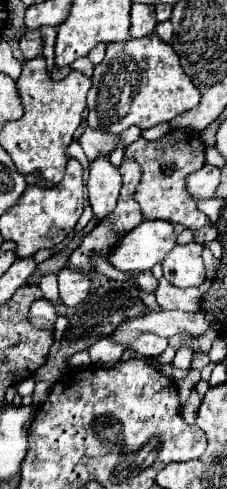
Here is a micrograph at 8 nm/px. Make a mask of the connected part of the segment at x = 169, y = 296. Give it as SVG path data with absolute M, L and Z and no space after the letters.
M160 278L158 280L158 290L156 290L156 300L162 308L166 310L184 310L184 312L198 312L200 310L200 300L202 294L198 288L188 288L180 290L172 286L168 280Z

